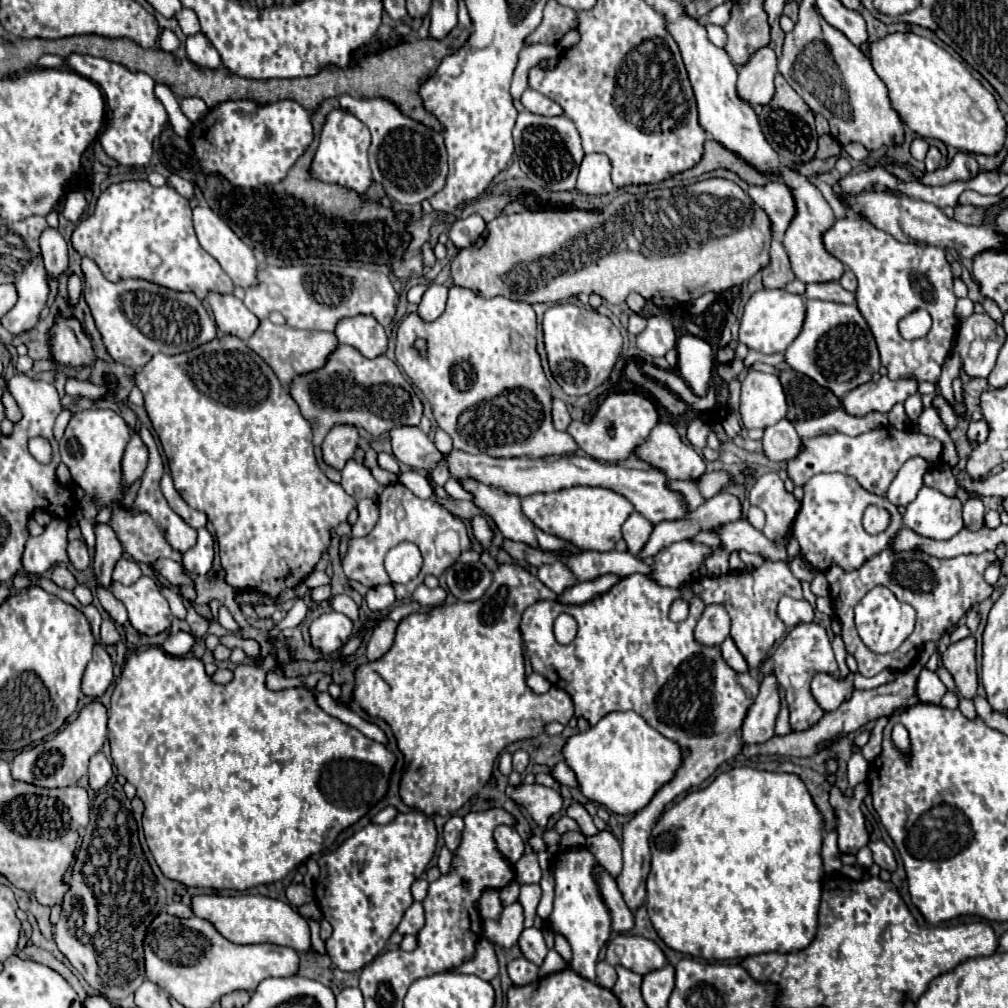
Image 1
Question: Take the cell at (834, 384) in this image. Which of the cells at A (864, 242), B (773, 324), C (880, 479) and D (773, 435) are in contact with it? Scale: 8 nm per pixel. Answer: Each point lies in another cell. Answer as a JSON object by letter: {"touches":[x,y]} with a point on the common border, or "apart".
{"A":{"touches":[871,332]},"B":{"touches":[801,328]},"C":"apart","D":"apart"}

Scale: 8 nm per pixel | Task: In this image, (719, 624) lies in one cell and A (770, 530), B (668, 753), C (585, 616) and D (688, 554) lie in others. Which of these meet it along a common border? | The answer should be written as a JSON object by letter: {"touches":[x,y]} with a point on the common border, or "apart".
{"A":"apart","B":"apart","C":{"touches":[695,638]},"D":"apart"}

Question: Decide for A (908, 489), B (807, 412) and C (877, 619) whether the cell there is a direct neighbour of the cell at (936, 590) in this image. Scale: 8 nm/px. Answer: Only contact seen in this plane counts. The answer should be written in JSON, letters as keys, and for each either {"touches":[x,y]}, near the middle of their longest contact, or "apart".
{"A":"apart","B":"apart","C":{"touches":[899,601]}}

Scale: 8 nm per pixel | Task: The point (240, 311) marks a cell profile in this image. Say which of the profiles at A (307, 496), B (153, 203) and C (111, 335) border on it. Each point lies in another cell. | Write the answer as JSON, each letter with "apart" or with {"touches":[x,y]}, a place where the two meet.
{"A":{"touches":[233,335]},"B":{"touches":[220,293]},"C":{"touches":[215,323]}}

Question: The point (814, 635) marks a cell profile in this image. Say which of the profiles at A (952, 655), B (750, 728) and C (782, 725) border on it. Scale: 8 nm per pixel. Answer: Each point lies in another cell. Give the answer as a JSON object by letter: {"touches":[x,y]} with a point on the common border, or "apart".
{"A":"apart","B":{"touches":[775,679]},"C":{"touches":[788,718]}}

